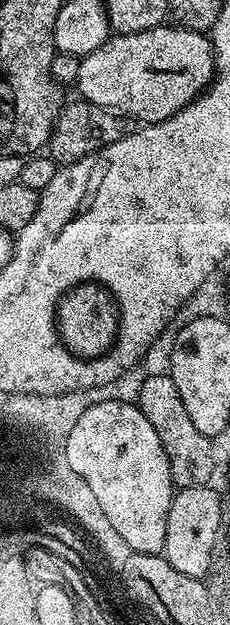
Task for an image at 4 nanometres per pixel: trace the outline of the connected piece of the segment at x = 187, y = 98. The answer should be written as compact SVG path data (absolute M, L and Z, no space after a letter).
M163 23L157 25L155 29L140 31L139 33L119 33L111 36L110 40L105 41L96 51L92 51L87 57L81 58L78 65L78 89L81 100L91 101L94 105L99 105L105 109L113 109L115 113L123 114L138 123L153 123L163 121L169 117L174 117L176 111L180 111L188 103L192 103L199 95L208 88L214 79L214 47L211 38L205 32L197 29L183 29L174 23Z

